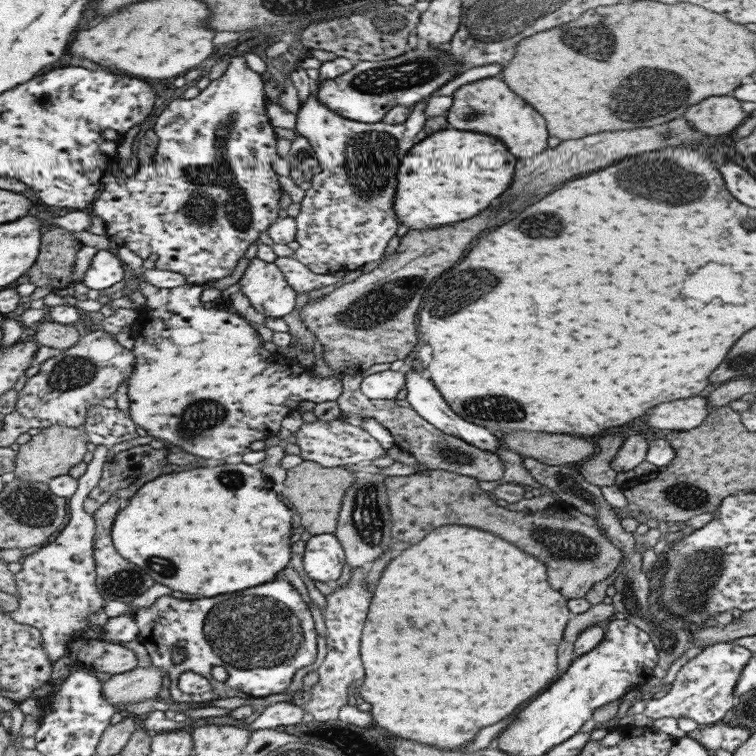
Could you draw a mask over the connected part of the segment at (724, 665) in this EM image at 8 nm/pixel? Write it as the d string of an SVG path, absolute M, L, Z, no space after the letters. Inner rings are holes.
M715 643L703 647L699 654L688 660L676 672L674 680L670 683L671 687L664 696L660 699L645 697L645 706L641 713L652 720L658 718L691 718L699 726L708 726L719 722L725 716L725 712L732 708L735 703L733 688L735 688L735 682L743 670L743 666L748 663L751 654L749 649L733 643Z

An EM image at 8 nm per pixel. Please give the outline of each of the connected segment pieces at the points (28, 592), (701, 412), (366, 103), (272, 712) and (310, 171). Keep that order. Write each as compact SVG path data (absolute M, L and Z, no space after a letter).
M96 445L92 460L86 464L86 471L77 479L75 492L68 498L69 520L66 525L54 541L24 556L19 571L13 574L19 604L15 611L8 612L9 618L17 624L35 627L40 632L41 650L51 663L66 655L65 642L85 630L89 614L103 610L106 602L96 588L92 557L94 520L82 508L88 492L99 482L102 466L107 462L108 448L102 445Z
M699 396L657 404L647 416L647 426L655 430L691 430L705 420L708 409L706 399Z
M430 46L423 50L406 48L401 56L380 61L356 61L351 70L333 80L316 82L317 101L327 105L342 118L361 123L377 123L395 105L411 107L430 96L443 83L457 75L459 64L447 54L446 46Z
M287 701L275 702L265 706L262 712L250 724L248 731L275 729L299 723L304 712L302 707Z
M297 135L297 138L291 142L289 150L289 177L298 182L310 181L313 176L318 176L322 170L314 155L306 137Z

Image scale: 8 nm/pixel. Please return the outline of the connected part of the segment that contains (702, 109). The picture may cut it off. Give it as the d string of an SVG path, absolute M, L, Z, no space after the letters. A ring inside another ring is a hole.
M727 94L711 96L689 106L683 114L683 120L689 122L695 131L717 137L734 130L747 116L741 108L741 102Z

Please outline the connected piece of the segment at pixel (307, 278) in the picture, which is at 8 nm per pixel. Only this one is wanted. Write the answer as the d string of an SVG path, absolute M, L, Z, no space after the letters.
M292 255L276 257L273 263L281 271L289 287L295 290L295 294L308 293L314 288L321 288L328 284L336 286L341 279L340 275L310 271Z

